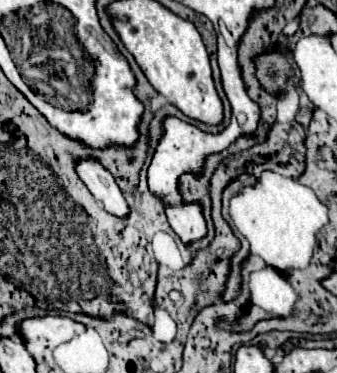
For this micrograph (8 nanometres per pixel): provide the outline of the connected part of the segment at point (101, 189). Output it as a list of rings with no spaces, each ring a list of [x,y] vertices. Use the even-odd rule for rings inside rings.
[[[95,160],[79,162],[77,174],[85,182],[89,192],[95,196],[95,200],[99,200],[107,212],[111,212],[113,216],[119,216],[119,218],[129,216],[131,208],[129,208],[123,192],[119,190],[115,178],[99,162],[95,162]]]

